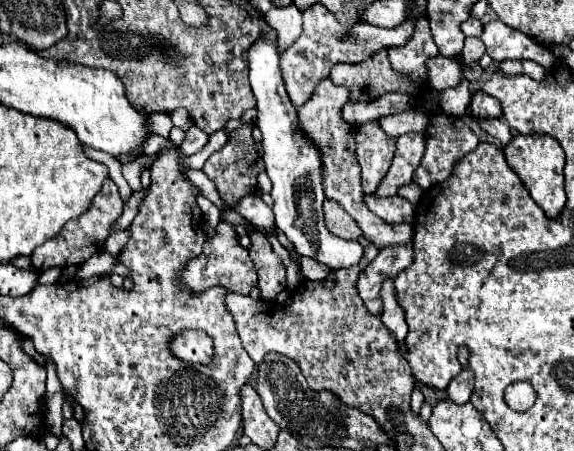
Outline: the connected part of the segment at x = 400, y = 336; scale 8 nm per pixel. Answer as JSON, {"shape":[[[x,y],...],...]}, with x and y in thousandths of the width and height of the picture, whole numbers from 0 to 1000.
{"shape":[[[674,621],[667,630],[664,661],[667,661],[667,701],[664,701],[664,710],[674,723],[674,732],[681,732],[688,754],[702,758],[706,745],[709,745],[709,718],[706,718],[706,696],[702,696],[699,678],[692,674],[692,661],[688,661],[685,621]]]}

